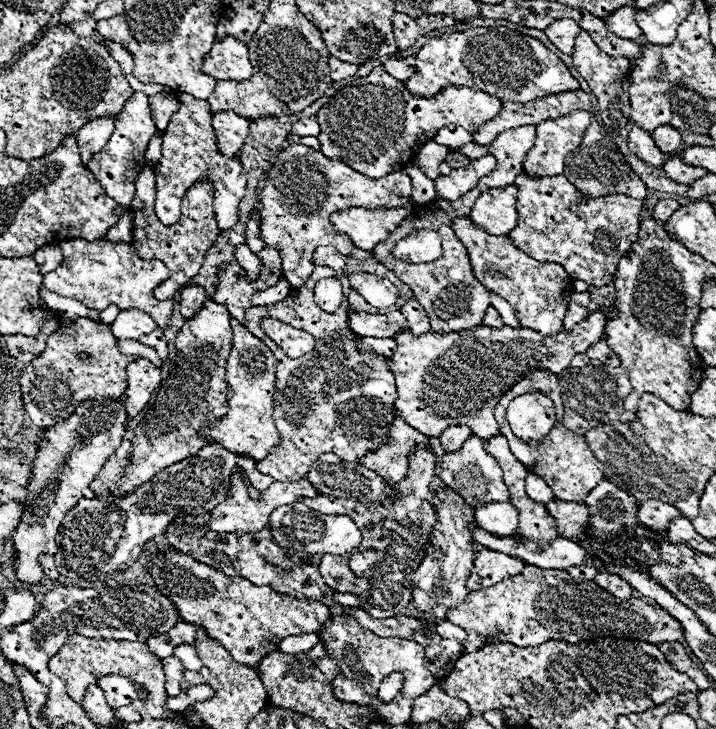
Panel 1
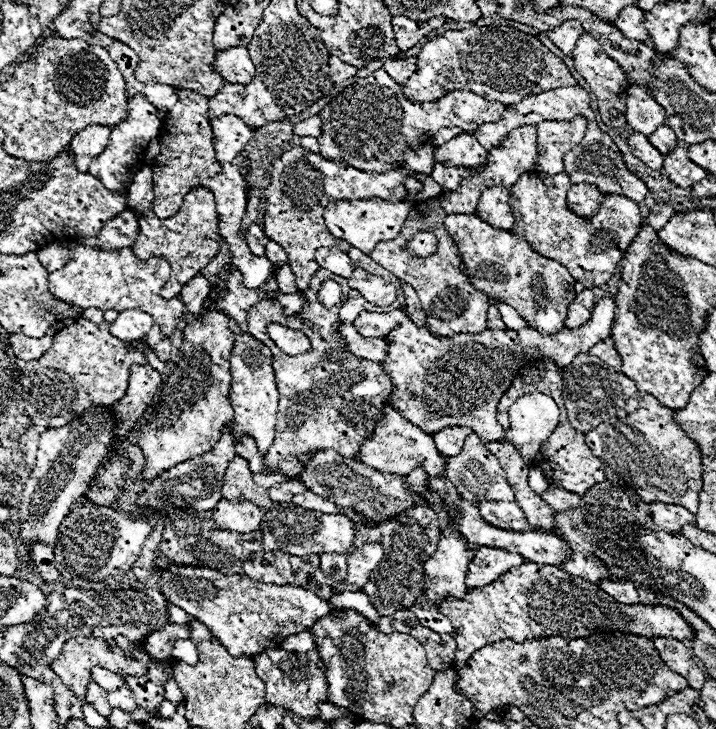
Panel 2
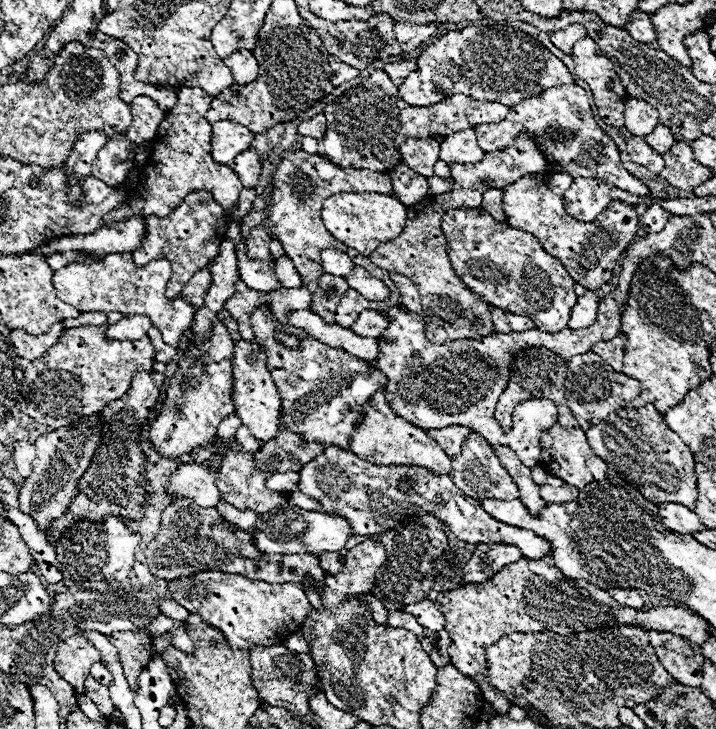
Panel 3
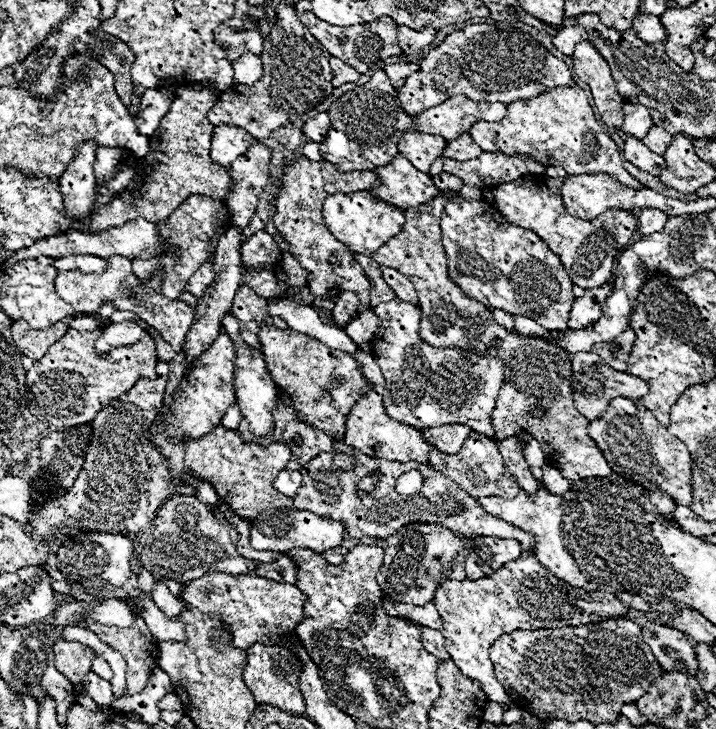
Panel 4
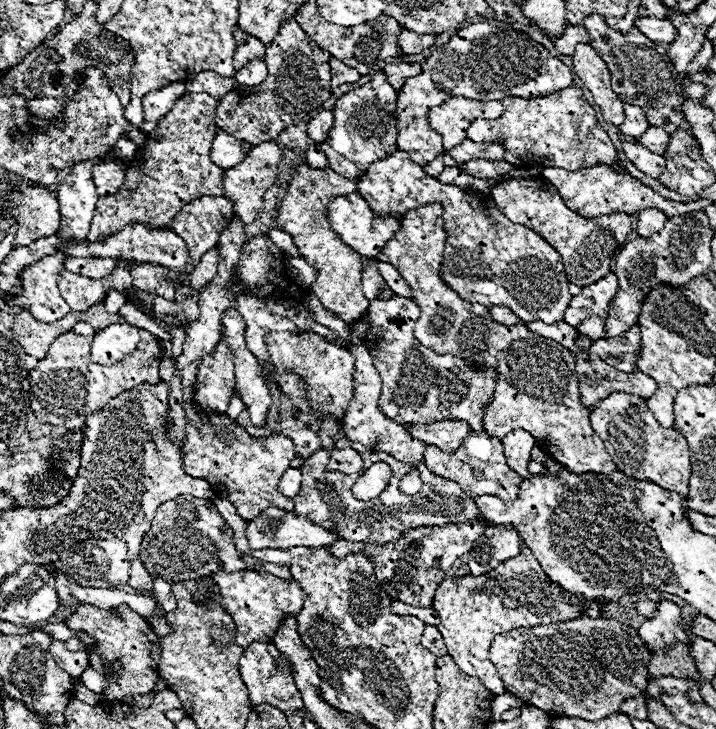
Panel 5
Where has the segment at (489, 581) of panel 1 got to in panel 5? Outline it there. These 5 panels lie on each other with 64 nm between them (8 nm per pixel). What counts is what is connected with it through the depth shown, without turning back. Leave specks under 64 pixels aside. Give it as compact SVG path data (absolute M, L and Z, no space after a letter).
M494 524L488 526L482 536L474 542L474 548L468 554L468 568L470 574L484 574L492 568L496 568L500 562L514 558L520 554L522 540L514 526Z

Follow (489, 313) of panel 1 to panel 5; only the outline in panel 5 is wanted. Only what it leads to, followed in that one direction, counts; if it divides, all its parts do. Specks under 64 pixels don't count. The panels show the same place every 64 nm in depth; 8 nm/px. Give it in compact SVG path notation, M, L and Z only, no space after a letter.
M490 306L490 314L492 314L492 320L498 324L514 326L520 322L520 318L514 316L514 312L510 312L510 308L506 308L506 306Z

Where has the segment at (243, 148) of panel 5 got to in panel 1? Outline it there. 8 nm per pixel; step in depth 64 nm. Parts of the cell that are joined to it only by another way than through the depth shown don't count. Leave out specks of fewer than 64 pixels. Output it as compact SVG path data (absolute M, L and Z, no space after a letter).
M218 112L212 116L212 128L218 140L218 152L222 156L238 156L250 132L250 122L234 112Z

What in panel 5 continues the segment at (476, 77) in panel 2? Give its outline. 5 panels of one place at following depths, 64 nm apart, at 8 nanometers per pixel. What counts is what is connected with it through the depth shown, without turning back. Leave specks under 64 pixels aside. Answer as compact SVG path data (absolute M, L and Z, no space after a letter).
M488 22L470 24L466 28L460 28L446 44L432 48L430 56L422 64L422 74L408 78L406 84L398 90L398 98L396 98L398 150L408 152L410 158L420 166L426 166L430 160L440 156L442 136L430 128L428 110L452 96L466 96L474 100L504 100L506 96L548 96L550 92L558 92L560 88L568 88L572 84L574 84L572 70L566 64L562 64L558 58L550 56L550 52L542 44L534 42L526 32L508 26L494 26Z

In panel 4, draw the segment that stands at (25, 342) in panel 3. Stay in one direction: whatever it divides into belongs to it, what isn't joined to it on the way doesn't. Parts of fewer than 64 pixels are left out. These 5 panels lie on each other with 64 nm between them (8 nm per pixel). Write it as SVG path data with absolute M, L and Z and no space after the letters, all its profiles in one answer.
M76 312L74 316L68 316L66 320L58 320L58 324L52 324L50 328L46 330L32 330L26 320L18 320L12 324L12 338L14 342L20 346L22 354L32 358L32 360L40 360L48 348L58 340L62 338L62 334L66 334L66 330L70 328L70 322L74 318L80 318L80 316L90 316L90 314L80 314Z

